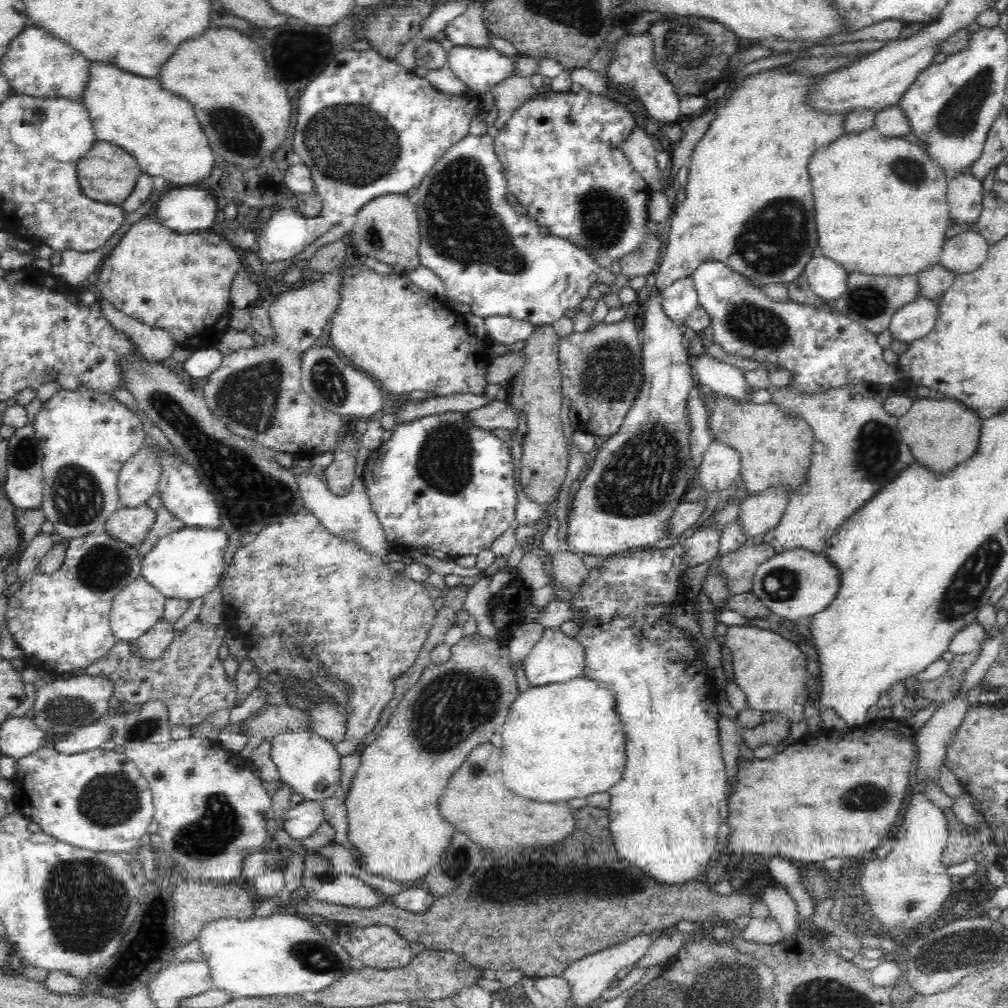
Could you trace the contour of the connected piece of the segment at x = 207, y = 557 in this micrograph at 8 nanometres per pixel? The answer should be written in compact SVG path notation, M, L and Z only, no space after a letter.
M184 527L158 540L146 557L142 558L141 576L164 598L178 598L192 602L212 592L224 573L224 556L228 548L226 531Z

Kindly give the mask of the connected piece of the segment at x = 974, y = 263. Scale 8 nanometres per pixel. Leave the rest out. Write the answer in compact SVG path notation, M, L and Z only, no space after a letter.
M976 230L964 231L944 241L939 263L955 275L970 274L986 260L988 243Z

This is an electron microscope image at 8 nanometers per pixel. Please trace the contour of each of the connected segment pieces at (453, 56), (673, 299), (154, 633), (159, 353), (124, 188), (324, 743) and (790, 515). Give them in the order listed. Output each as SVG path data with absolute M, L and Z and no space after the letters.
M453 46L447 64L456 77L476 95L489 95L492 88L514 74L515 59L492 46Z
M691 276L676 280L662 292L662 297L664 297L664 313L681 327L684 327L690 313L699 306L695 283Z
M162 619L154 625L146 634L136 640L130 641L130 653L134 657L155 661L170 646L173 638L173 625Z
M101 299L100 307L102 307L106 320L110 320L114 328L126 333L132 339L132 343L140 347L142 355L149 362L163 362L170 358L171 353L178 347L177 342L174 342L166 330L144 325L126 314L116 311L114 306L106 300Z
M97 140L78 161L78 190L93 201L120 205L134 190L141 173L137 160L130 153L112 143Z
M288 730L269 740L272 750L272 761L279 771L280 782L290 786L294 793L301 795L306 801L324 801L330 798L340 798L342 787L342 757L338 755L336 744L325 738L304 730Z
M861 382L830 389L825 393L802 394L788 387L777 389L771 395L770 402L779 406L779 410L791 418L802 418L813 432L813 454L807 470L806 482L789 497L780 522L766 533L763 541L773 546L775 555L786 551L802 549L813 554L822 554L827 540L864 504L882 490L883 486L896 478L900 471L913 465L915 460L909 446L902 440L898 428L898 419L886 413L883 408L886 396L893 385Z

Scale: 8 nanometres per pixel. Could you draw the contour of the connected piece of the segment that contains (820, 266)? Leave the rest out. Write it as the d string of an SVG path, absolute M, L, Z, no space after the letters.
M812 257L804 273L812 293L825 302L835 302L845 292L849 274L832 259Z

